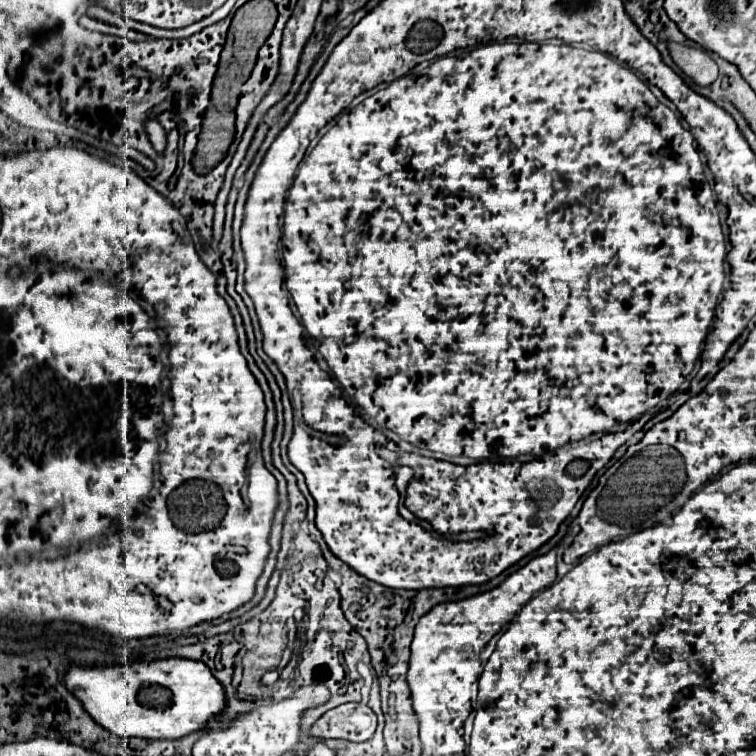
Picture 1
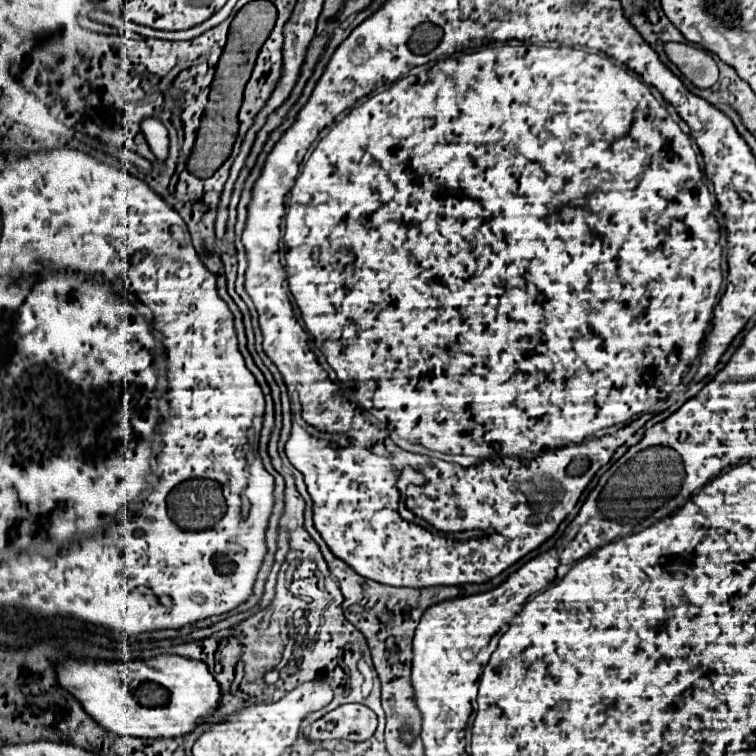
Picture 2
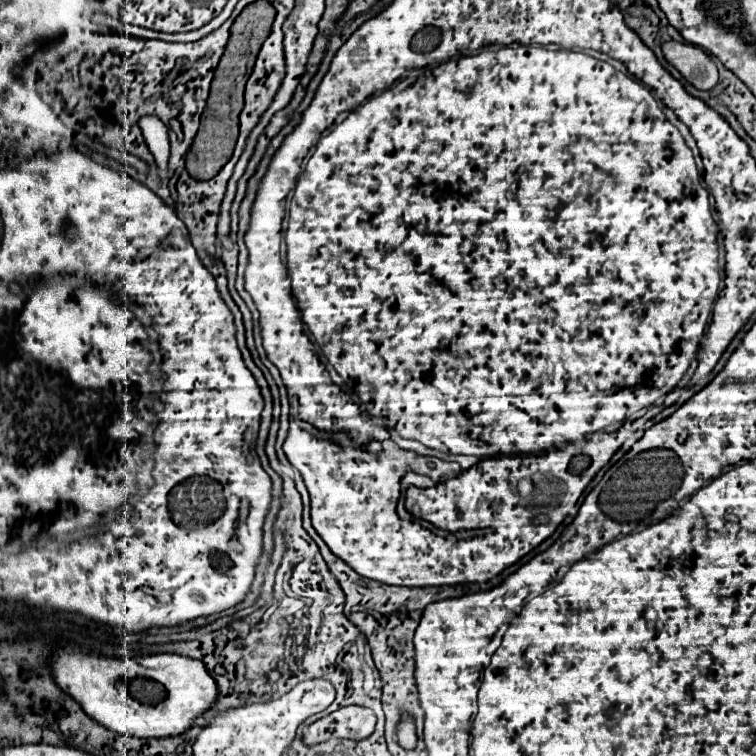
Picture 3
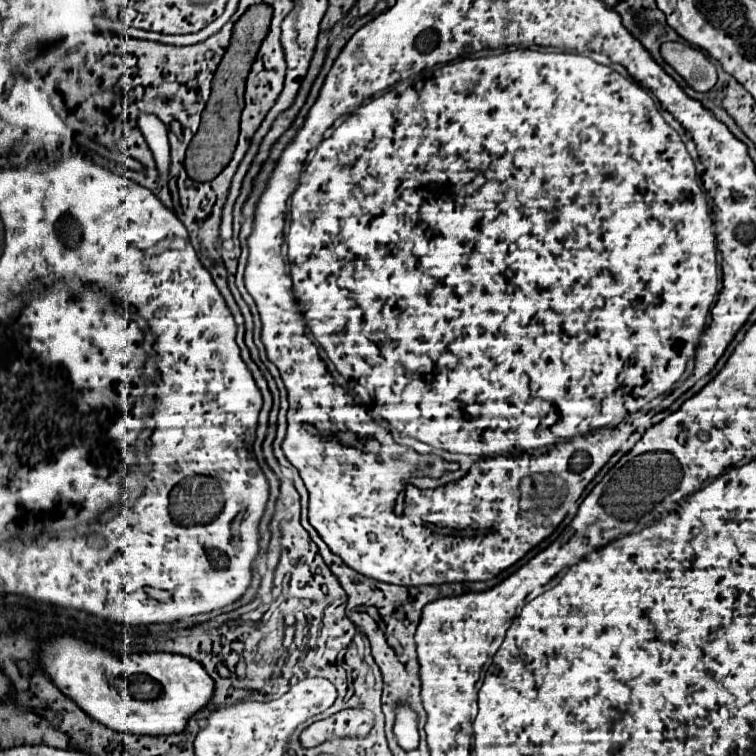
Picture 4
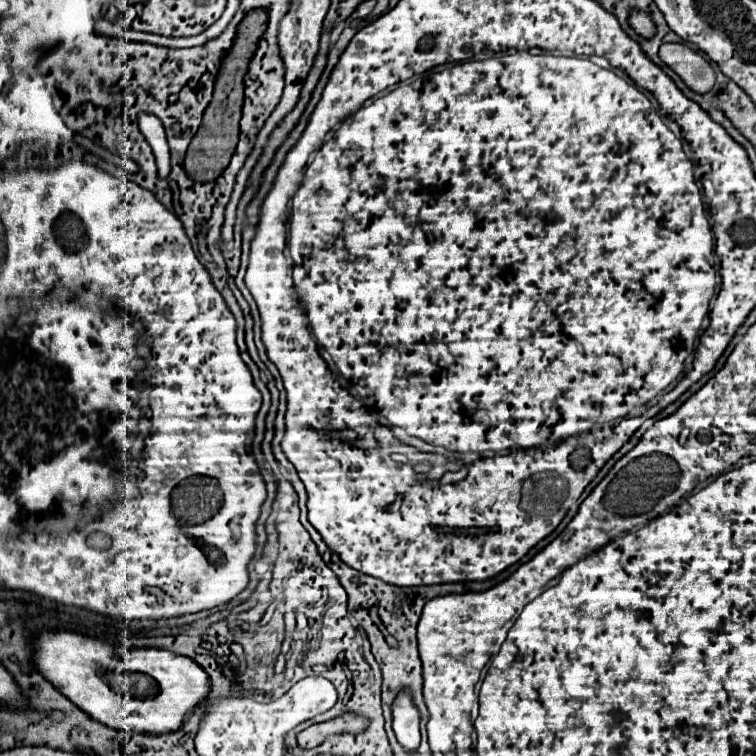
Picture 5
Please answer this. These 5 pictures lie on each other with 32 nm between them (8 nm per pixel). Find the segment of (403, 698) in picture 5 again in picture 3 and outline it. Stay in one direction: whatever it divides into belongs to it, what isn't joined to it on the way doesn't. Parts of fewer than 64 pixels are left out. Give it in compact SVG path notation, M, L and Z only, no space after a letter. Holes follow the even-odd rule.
M404 716L402 722L400 722L400 726L398 726L398 742L404 748L410 750L410 748L416 746L416 740L418 740L418 736L416 736L416 730L414 730L414 722Z

